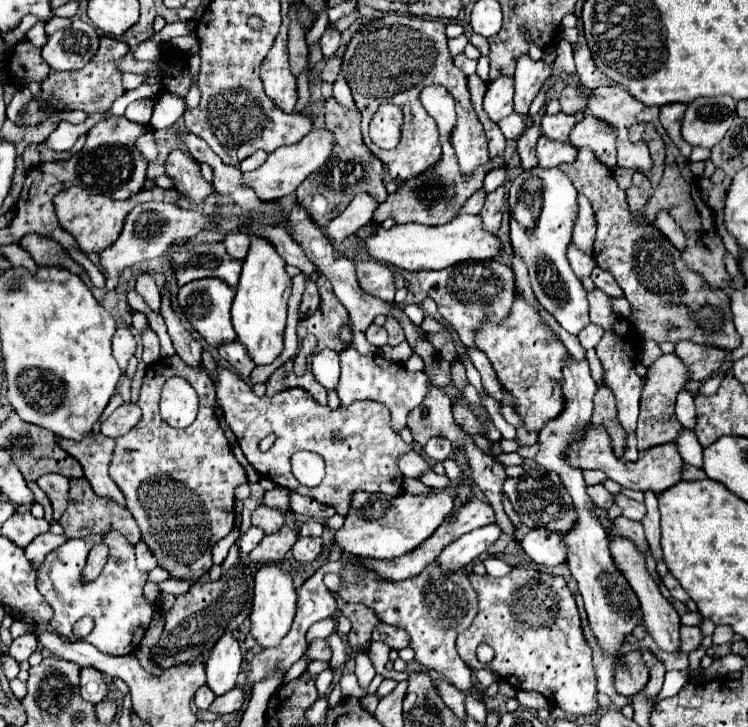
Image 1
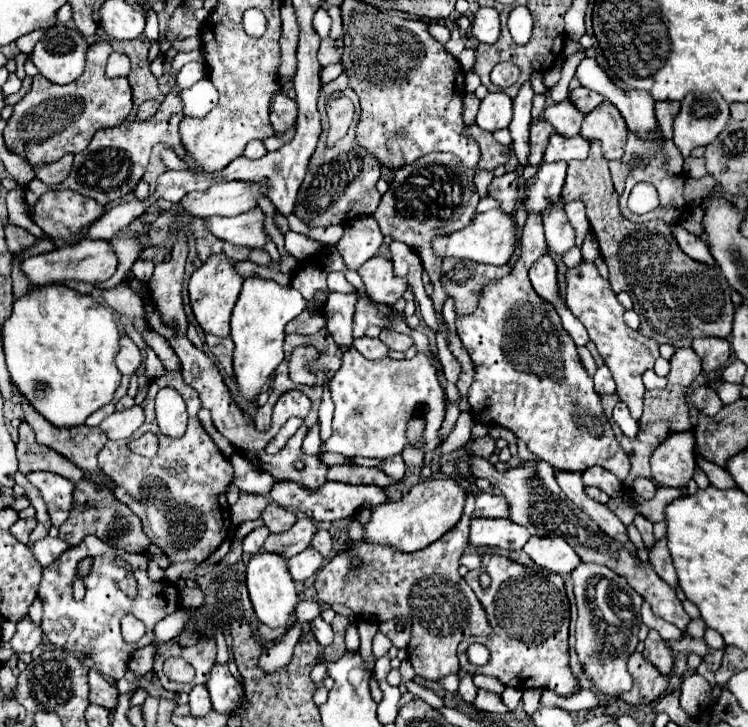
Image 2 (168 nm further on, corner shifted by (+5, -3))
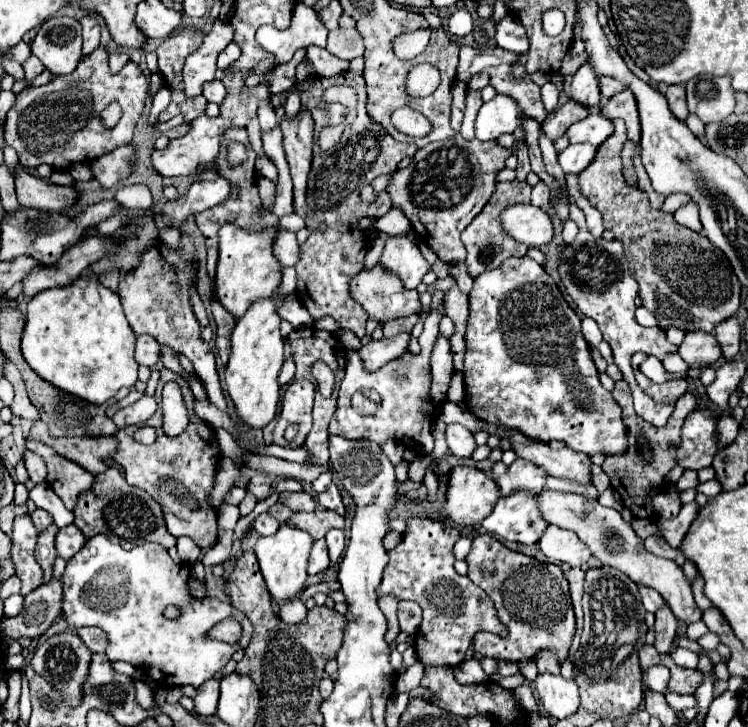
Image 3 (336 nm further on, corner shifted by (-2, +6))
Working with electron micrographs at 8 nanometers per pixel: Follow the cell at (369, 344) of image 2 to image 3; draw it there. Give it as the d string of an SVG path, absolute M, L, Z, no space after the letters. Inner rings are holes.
M400 333L392 339L384 337L380 341L370 341L370 343L362 345L358 353L360 353L366 369L374 371L374 369L386 365L388 361L400 357L408 349L408 339L410 339L408 333Z

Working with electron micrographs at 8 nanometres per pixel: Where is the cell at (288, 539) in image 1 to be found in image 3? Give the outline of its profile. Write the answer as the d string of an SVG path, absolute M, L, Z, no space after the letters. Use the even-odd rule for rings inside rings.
M316 509L312 513L294 513L286 521L286 525L310 533L310 537L316 541L316 539L322 539L326 535L326 531L332 529L332 527L344 529L344 517L336 515L336 511Z

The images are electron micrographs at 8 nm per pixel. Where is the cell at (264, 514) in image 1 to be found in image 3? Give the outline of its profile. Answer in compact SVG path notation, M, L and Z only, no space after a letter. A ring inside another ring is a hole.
M284 491L284 493L280 493L278 503L290 507L294 513L300 513L300 511L314 511L314 509L316 509L316 499L314 499L314 495L308 493L308 491L300 491L300 493Z

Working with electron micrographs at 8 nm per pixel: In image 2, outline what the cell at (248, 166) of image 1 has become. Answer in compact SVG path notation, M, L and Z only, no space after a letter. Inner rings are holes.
M251 140L247 144L247 148L245 148L245 156L247 158L253 158L253 160L257 160L257 158L261 158L265 154L267 154L267 150L265 150L265 146L263 146L261 140Z

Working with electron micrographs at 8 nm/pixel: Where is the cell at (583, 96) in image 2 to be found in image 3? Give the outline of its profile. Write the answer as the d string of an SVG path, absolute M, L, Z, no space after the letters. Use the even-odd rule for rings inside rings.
M600 77L598 83L600 83L600 95L602 95L602 99L610 99L618 91L624 91L626 89L624 83L620 83L620 81L612 79L612 77Z

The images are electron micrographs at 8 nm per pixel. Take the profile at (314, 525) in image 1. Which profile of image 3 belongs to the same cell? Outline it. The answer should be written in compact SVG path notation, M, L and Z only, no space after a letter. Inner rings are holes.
M332 529L326 535L326 543L328 543L328 551L330 551L330 563L336 565L340 561L340 555L344 551L346 545L346 535L340 529Z

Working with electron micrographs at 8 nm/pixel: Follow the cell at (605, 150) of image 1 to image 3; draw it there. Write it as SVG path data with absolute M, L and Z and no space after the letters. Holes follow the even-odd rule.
M620 91L614 97L610 97L602 107L600 115L606 115L606 119L622 119L626 123L628 141L638 143L640 141L640 121L638 121L638 109L634 95L630 91Z

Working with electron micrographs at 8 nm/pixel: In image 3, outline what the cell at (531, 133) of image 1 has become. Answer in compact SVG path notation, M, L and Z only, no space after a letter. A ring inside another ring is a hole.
M568 101L566 105L562 105L556 111L548 113L548 117L544 119L544 125L542 125L542 133L548 139L556 141L558 137L562 137L566 133L566 129L572 123L576 123L578 119L584 119L588 113L590 113L590 109L586 109L586 107L582 107L574 101Z

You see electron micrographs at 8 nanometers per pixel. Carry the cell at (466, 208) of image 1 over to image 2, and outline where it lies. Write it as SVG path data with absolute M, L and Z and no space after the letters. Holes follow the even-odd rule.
M477 170L477 174L475 174L475 186L477 186L481 198L487 196L487 186L491 184L491 180L493 180L493 174L489 170Z

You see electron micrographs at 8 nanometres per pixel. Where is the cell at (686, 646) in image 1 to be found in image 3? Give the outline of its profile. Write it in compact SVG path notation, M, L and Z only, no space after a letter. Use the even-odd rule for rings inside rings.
M638 585L638 589L640 589L642 605L644 605L646 611L654 613L654 611L658 611L658 609L664 605L664 599L662 599L662 595L660 595L658 591L654 591L654 589L650 589L650 587L644 587L644 585Z

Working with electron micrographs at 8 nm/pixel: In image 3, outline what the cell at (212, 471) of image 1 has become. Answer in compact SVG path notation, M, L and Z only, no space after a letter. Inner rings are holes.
M162 369L162 377L160 383L166 381L176 381L182 387L182 395L188 407L188 415L190 415L190 425L188 429L174 437L168 437L162 431L162 419L160 413L156 413L152 419L146 421L146 425L152 425L158 431L158 439L154 445L138 445L134 441L134 431L136 427L124 427L118 429L116 439L118 439L118 449L114 453L114 461L118 461L124 467L126 473L126 481L130 485L136 485L144 491L148 491L156 503L160 503L162 511L164 511L164 519L166 519L166 529L170 535L180 537L180 535L188 535L200 549L210 549L214 547L216 539L218 539L218 511L214 507L208 505L208 495L214 487L214 479L218 473L218 465L222 459L220 453L220 445L210 429L208 423L204 423L196 413L194 413L194 395L186 383L184 377ZM206 429L210 429L210 435L206 437Z

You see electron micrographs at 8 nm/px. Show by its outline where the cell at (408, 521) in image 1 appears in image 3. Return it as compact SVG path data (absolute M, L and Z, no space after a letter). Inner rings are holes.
M456 465L448 473L448 489L442 507L442 521L456 525L480 523L500 499L496 483L476 467Z

